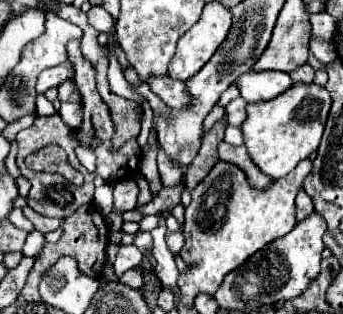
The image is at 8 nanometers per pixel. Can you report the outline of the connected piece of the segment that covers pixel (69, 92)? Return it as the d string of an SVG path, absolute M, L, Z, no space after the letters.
M67 83L67 85L61 85L59 87L59 101L71 101L71 103L77 103L79 101L79 91L73 83Z

